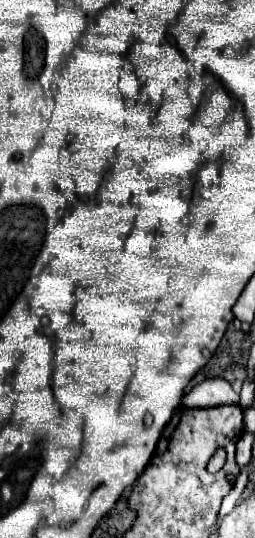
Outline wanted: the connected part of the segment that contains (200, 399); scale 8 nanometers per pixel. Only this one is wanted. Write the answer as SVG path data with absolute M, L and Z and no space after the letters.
M210 378L202 384L194 386L190 394L182 398L182 404L186 408L212 408L222 404L238 404L238 394L232 390L232 386L222 378Z

